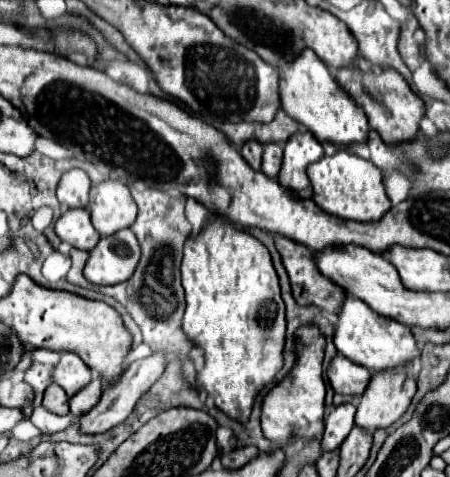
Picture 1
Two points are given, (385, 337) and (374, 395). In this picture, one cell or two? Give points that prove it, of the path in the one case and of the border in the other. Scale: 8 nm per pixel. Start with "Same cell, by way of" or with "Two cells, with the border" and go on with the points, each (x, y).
Two cells, with the border (372, 375), (378, 374), (379, 372), (385, 370), (398, 370), (399, 368), (405, 366), (406, 363), (412, 363)

